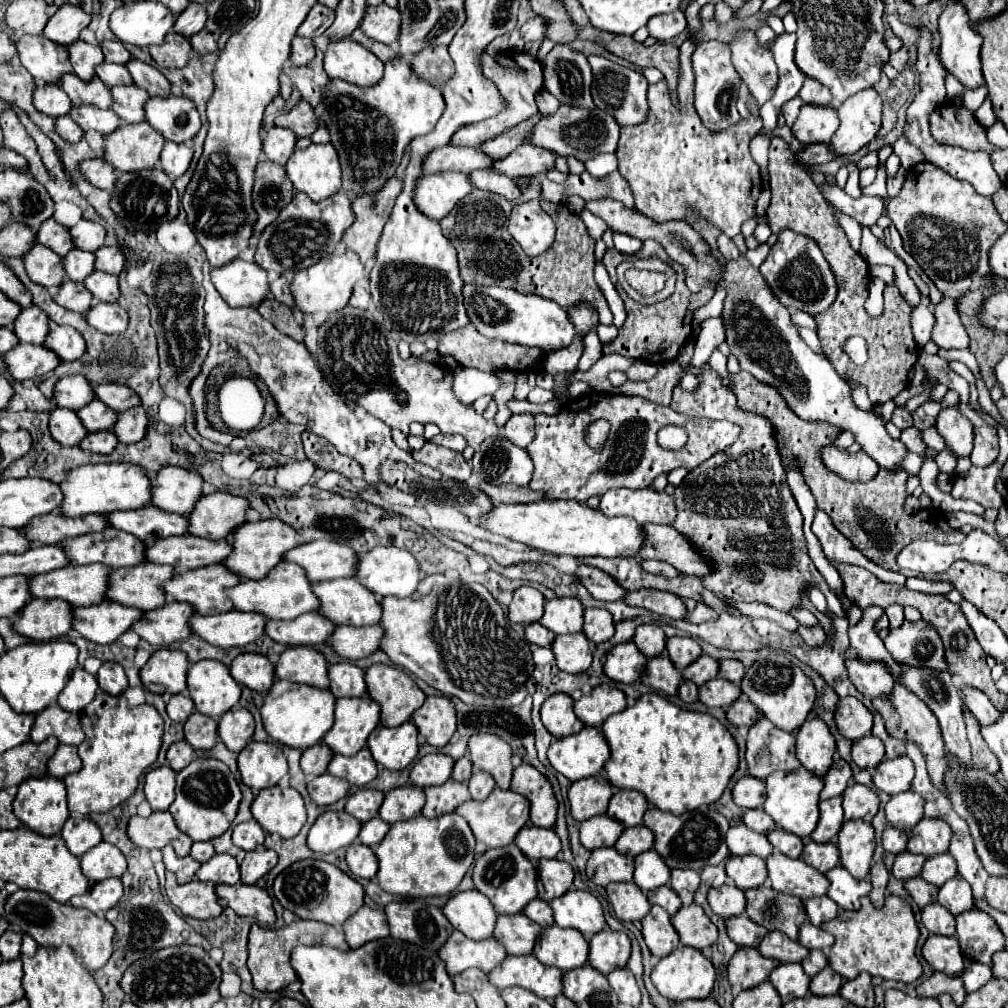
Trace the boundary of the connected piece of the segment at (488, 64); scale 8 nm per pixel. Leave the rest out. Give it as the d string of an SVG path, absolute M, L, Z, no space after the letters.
M506 51L506 53L500 53L500 55L488 55L484 53L480 57L482 61L482 75L490 81L494 81L494 85L498 87L500 95L504 97L506 101L506 109L490 119L484 119L482 123L472 123L472 125L464 125L460 127L456 133L454 133L454 139L450 141L452 145L460 145L460 147L478 147L482 145L484 141L500 135L502 131L530 119L532 115L538 113L538 107L536 107L536 95L542 91L542 65L528 57L526 53L512 53L512 51Z

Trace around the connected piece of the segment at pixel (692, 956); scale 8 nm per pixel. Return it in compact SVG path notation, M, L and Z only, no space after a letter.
M678 945L670 955L662 957L652 971L652 983L658 993L668 1001L686 1001L686 999L706 999L714 987L716 969L710 959L706 959L698 949L688 945Z

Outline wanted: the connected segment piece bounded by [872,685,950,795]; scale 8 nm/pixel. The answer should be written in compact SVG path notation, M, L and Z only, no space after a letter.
M902 685L894 687L894 693L890 695L890 699L874 699L872 705L884 717L884 725L886 725L886 731L888 731L890 737L910 741L910 743L920 747L920 751L922 751L922 755L926 759L926 767L928 767L928 775L930 775L932 783L938 787L938 791L944 791L944 795L950 795L946 785L944 785L944 775L950 769L950 765L946 761L946 749L944 749L942 735L940 735L938 719L928 709L928 705L922 699L918 699L912 691L902 687Z

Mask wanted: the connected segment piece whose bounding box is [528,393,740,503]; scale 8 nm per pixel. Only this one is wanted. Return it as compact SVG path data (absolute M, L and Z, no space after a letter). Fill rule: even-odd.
M588 393L578 401L570 401L562 407L558 415L536 415L536 437L528 445L528 455L534 461L534 477L530 481L530 489L544 491L546 499L574 499L578 503L586 503L592 495L604 495L608 489L646 489L660 473L670 473L676 467L684 467L692 471L714 453L732 445L740 433L740 427L730 421L712 421L712 419L686 419L686 415L676 415L670 407L660 407L642 397L628 397L628 395L612 395L612 393ZM606 419L610 423L610 435L600 449L592 449L584 437L590 423ZM664 425L680 425L688 431L688 443L680 451L666 451L656 443L656 433Z

